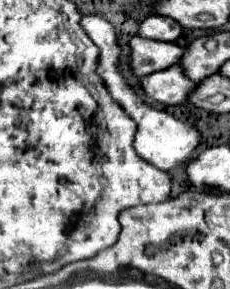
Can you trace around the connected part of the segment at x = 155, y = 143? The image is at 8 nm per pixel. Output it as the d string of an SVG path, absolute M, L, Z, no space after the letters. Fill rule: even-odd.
M85 16L81 20L81 26L85 28L85 32L89 34L91 40L95 40L95 44L99 46L99 52L101 52L101 62L99 62L99 68L97 72L101 72L101 78L105 80L111 96L123 104L125 112L129 112L129 116L139 124L139 130L137 130L137 136L135 136L135 150L141 158L145 158L149 164L155 164L157 168L161 170L173 170L173 168L181 168L185 166L191 158L193 158L193 152L197 150L197 146L203 142L203 134L199 132L199 128L195 124L189 124L189 122L181 122L179 118L175 118L173 114L169 114L167 110L157 110L149 104L145 104L141 100L141 96L135 92L135 86L131 86L125 78L125 72L123 68L119 66L119 56L121 56L121 46L117 42L117 36L115 36L115 30L113 26L99 18L99 16Z

